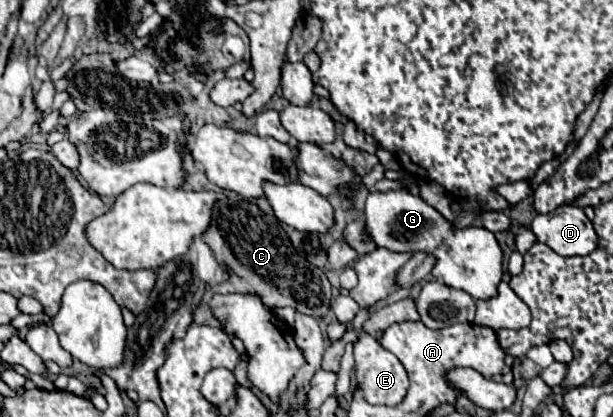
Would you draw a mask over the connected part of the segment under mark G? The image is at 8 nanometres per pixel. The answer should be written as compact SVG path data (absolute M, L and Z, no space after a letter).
M406 189L396 191L370 191L364 207L366 233L376 241L378 247L390 251L428 251L438 261L432 269L436 279L444 281L452 289L462 289L472 299L492 299L498 295L498 283L503 276L503 252L494 237L484 227L454 229L434 207L430 207L420 195L412 195Z

